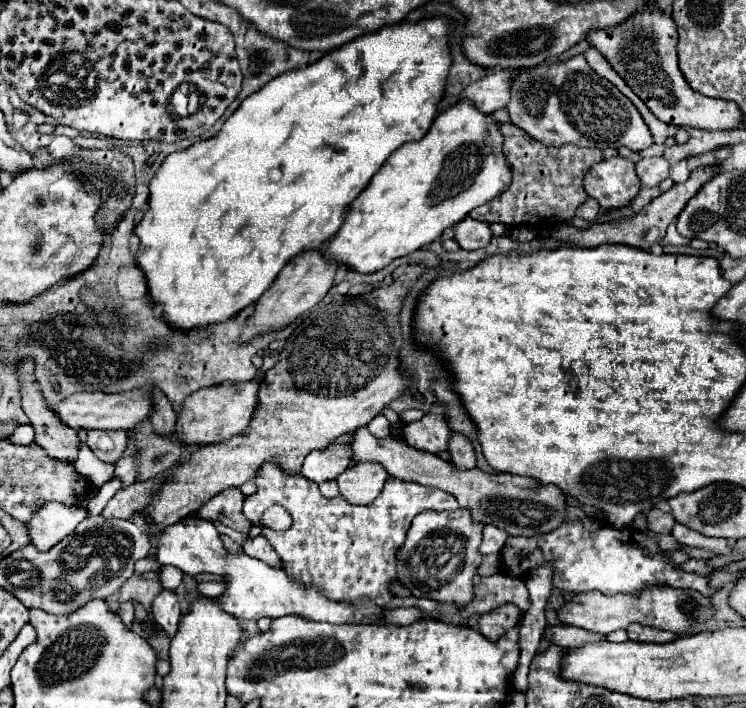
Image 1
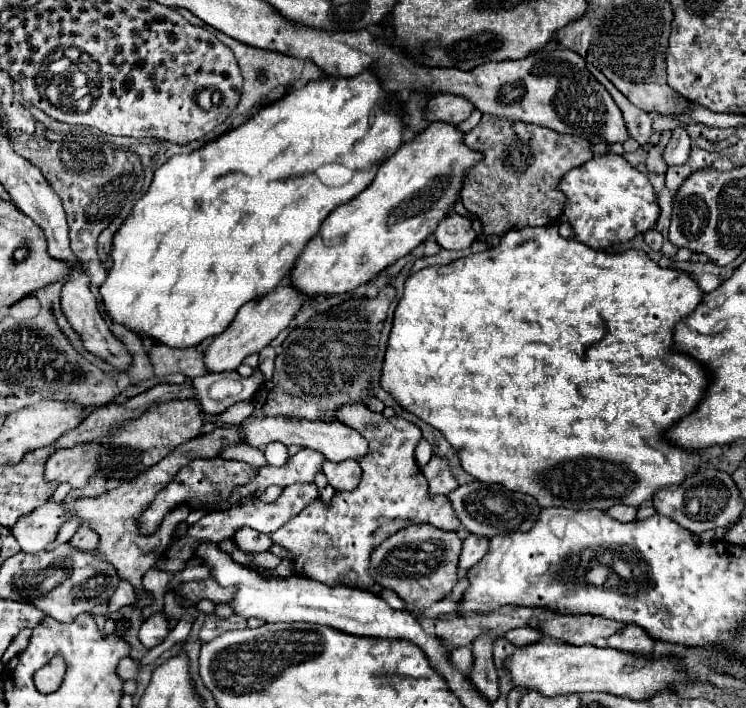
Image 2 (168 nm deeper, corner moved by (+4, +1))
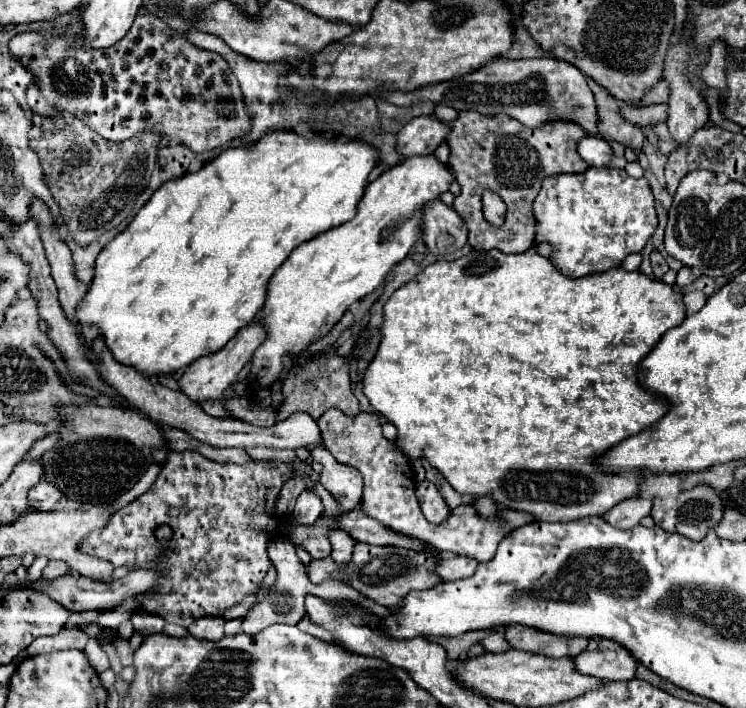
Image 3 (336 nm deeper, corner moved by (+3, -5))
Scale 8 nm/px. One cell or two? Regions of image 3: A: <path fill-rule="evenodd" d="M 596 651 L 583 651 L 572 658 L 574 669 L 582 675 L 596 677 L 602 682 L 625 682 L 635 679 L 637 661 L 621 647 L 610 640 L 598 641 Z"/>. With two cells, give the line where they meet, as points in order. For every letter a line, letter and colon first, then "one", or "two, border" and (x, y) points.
A: one

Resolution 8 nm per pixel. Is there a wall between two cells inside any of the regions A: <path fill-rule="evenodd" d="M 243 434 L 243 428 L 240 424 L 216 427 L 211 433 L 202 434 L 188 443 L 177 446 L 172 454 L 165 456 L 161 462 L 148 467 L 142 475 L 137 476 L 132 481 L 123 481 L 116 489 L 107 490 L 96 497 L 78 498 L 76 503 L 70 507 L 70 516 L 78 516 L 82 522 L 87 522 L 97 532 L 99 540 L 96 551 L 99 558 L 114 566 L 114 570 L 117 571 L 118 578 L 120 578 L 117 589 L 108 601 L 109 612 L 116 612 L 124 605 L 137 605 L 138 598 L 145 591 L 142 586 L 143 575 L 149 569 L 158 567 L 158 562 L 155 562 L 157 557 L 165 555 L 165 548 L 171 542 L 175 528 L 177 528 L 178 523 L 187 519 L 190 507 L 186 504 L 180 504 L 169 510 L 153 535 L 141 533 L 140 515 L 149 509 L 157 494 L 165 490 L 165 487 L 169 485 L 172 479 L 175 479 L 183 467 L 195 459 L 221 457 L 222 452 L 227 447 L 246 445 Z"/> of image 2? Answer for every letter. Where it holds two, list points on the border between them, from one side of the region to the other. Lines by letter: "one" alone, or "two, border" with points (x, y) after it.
A: two, border (120, 580), (124, 578), (129, 581), (138, 597)

